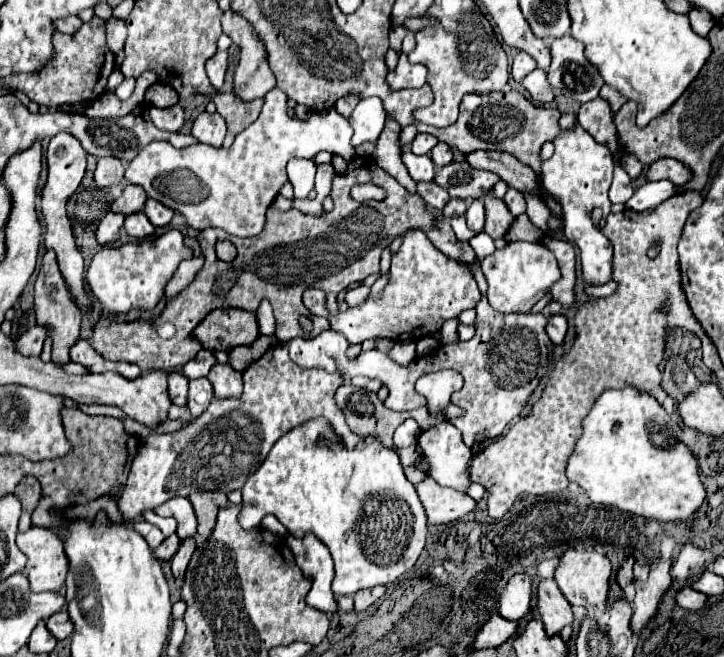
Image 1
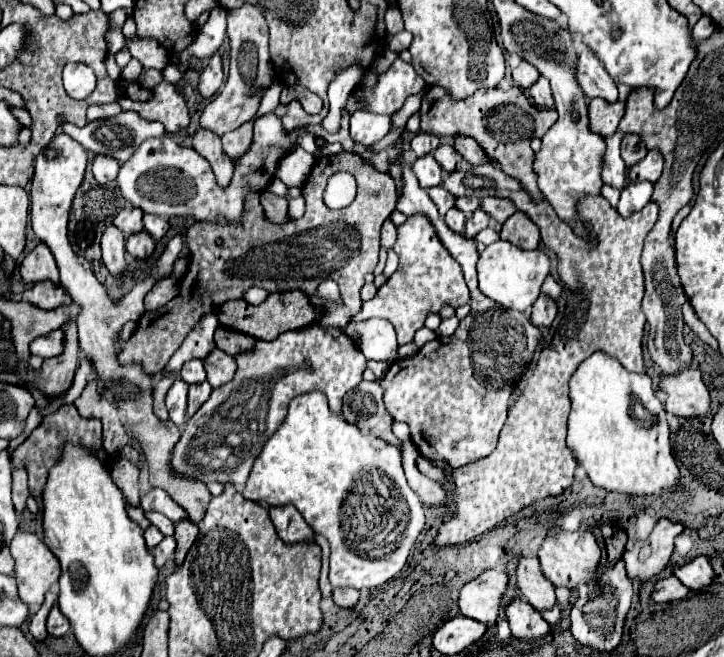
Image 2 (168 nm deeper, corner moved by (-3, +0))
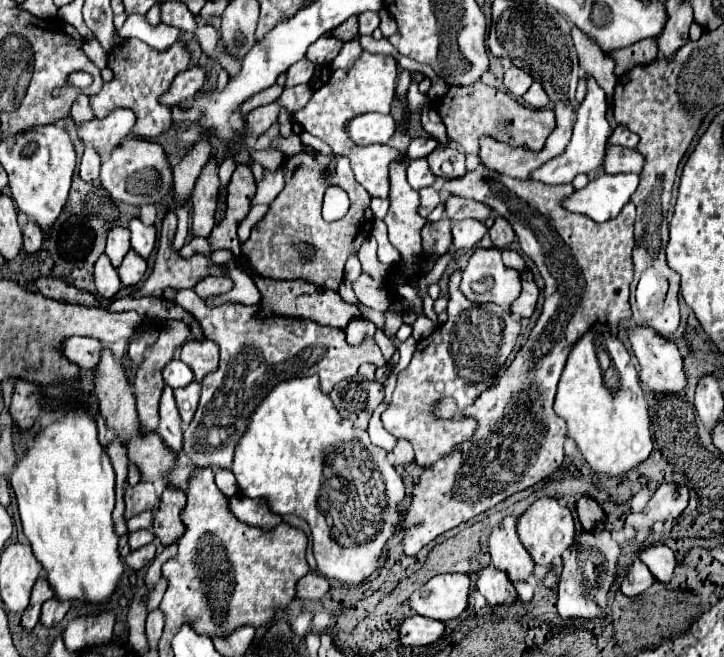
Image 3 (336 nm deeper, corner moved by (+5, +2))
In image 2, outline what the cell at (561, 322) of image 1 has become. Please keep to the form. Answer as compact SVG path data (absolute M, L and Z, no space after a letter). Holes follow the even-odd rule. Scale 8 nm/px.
M541 294L537 298L537 304L533 304L533 314L531 314L533 324L539 328L549 328L555 316L557 316L557 304L549 296Z

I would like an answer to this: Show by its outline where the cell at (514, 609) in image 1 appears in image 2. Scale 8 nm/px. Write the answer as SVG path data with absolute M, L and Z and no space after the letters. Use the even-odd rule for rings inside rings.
M487 570L479 578L465 584L459 592L459 610L463 616L493 624L499 618L499 608L503 594L507 590L509 578L505 570Z

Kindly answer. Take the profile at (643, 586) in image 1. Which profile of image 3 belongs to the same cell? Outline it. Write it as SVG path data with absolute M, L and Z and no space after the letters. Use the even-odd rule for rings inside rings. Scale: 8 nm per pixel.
M667 482L655 490L653 498L641 512L629 514L625 524L635 526L637 530L651 530L651 526L657 520L665 522L667 518L677 518L687 508L687 500L689 500L687 486L677 486Z

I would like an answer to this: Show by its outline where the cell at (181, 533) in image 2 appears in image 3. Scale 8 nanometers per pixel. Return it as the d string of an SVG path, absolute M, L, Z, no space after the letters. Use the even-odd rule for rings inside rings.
M173 484L165 488L159 496L159 506L151 510L153 514L153 534L161 540L163 546L171 544L181 536L181 506L185 506L185 492L175 490Z

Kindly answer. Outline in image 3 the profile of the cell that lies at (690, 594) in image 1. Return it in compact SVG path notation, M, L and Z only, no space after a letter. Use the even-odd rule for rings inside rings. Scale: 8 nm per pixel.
M633 560L629 570L625 572L625 576L621 578L619 590L625 596L637 596L637 594L645 592L653 582L655 582L655 578L651 578L647 566L643 562L639 562L639 560Z

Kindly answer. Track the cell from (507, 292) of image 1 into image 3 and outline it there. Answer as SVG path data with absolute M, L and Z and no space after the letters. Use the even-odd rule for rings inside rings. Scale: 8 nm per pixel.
M477 248L461 274L459 290L471 302L493 302L510 313L511 302L521 292L519 272L503 266L497 248Z

